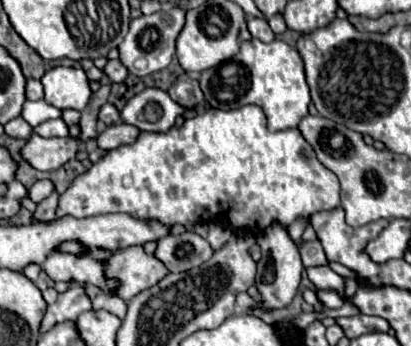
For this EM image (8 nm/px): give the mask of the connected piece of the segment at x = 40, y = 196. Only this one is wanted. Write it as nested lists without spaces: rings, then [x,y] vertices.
[[[39,179],[31,185],[29,189],[29,197],[35,201],[35,203],[41,203],[45,197],[49,197],[49,193],[53,191],[53,183],[49,179]]]

